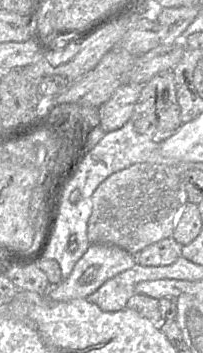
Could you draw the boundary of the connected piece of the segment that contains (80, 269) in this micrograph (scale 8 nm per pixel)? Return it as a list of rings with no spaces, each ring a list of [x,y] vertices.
[[[91,244],[85,254],[77,261],[68,278],[48,289],[48,297],[56,302],[84,299],[94,293],[107,280],[136,264],[135,257],[120,247],[107,244]]]

